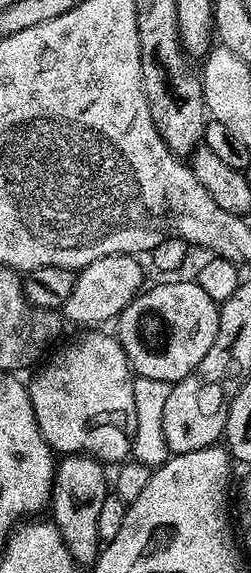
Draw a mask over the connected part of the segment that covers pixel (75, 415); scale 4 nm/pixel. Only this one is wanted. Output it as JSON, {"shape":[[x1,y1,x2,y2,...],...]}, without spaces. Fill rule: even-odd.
{"shape":[[105,330,86,331,87,334,61,347,49,362,47,360,37,370,40,371,28,383,28,392,38,428,52,451,63,456,91,455,103,464,119,464,130,457,134,447,137,426,136,403,133,397,135,374,118,337,101,331]]}

